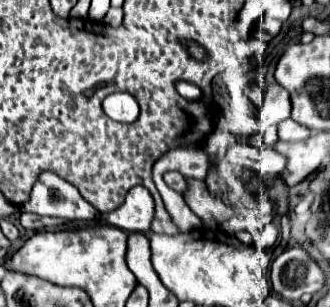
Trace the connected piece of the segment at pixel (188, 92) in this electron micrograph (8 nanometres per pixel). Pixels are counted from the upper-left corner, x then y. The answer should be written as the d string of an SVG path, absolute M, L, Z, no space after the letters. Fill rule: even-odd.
M175 81L175 89L187 101L195 101L201 97L201 89L195 87L193 83L187 83L187 81Z

